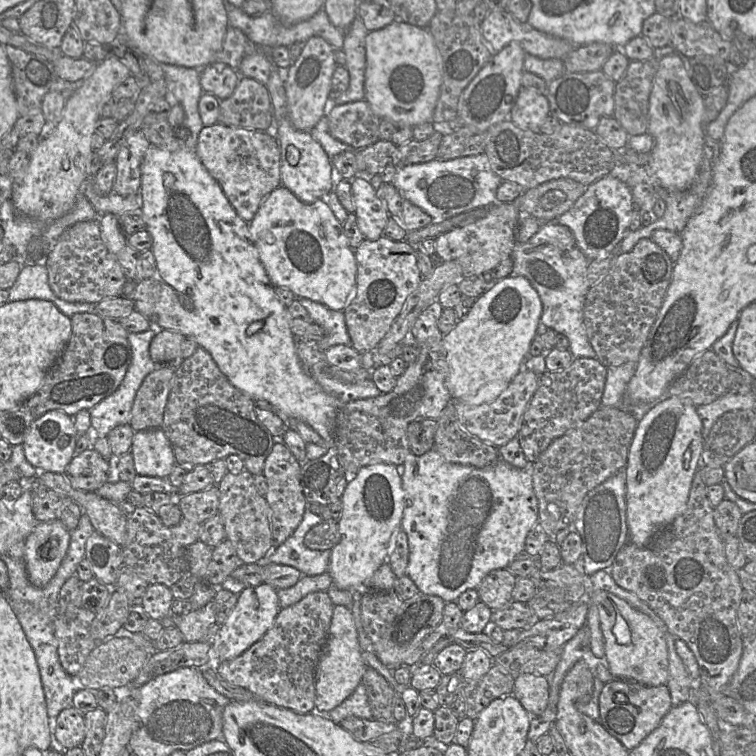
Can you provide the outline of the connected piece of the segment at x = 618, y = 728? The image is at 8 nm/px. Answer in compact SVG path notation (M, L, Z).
M613 678L604 683L599 695L600 722L628 750L637 747L660 724L673 707L668 687L646 686L638 682Z

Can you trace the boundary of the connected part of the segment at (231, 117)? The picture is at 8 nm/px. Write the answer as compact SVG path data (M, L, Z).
M241 77L233 94L220 101L218 123L248 130L273 129L273 106L267 87Z

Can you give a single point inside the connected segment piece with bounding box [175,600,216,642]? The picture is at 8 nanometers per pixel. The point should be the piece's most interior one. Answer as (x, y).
(193, 625)

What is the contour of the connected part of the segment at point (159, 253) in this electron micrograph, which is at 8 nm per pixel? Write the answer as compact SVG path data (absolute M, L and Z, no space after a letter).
M151 146L143 158L140 172L140 192L142 196L141 209L146 224L146 230L152 238L151 250L156 261L158 273L162 280L148 278L137 283L132 294L134 310L142 314L150 323L155 323L162 329L175 331L185 337L194 339L199 346L202 346L210 353L221 372L228 378L234 387L250 396L256 402L257 400L265 400L272 406L284 412L289 418L295 418L305 422L325 441L334 446L336 419L342 405L334 395L326 392L314 377L304 369L297 355L295 337L290 330L287 307L277 298L275 287L270 282L270 279L260 261L259 253L251 241L249 223L245 222L238 216L219 183L204 168L193 150L181 147L177 151L170 152L168 150Z

